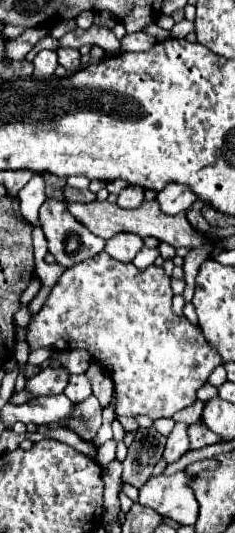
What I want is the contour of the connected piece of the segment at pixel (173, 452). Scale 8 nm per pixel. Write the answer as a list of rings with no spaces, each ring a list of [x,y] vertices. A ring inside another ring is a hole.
[[[175,423],[175,429],[173,429],[171,435],[167,437],[167,445],[165,445],[165,453],[163,453],[163,457],[167,459],[167,463],[177,461],[183,453],[189,451],[187,427],[189,427],[189,425],[185,425],[185,423]]]

